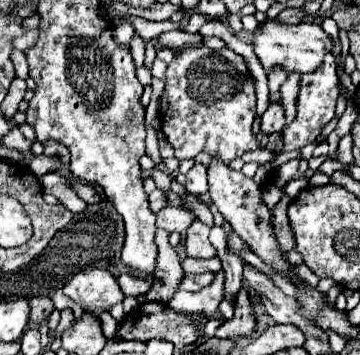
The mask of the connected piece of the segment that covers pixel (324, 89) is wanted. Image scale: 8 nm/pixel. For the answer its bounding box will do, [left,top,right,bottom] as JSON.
[282,57,338,153]

